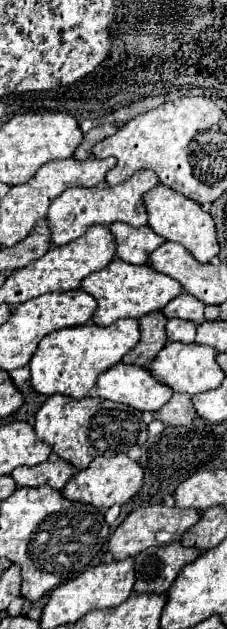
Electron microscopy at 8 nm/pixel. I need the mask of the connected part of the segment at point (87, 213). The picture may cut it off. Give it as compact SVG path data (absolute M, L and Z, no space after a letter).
M138 171L132 177L128 177L124 183L116 187L70 187L62 195L58 195L46 215L48 227L50 227L50 241L54 245L64 245L68 241L74 241L88 229L90 225L112 225L116 221L128 223L132 227L142 227L146 225L146 215L144 215L144 205L142 205L142 195L156 187L156 173L152 171Z

